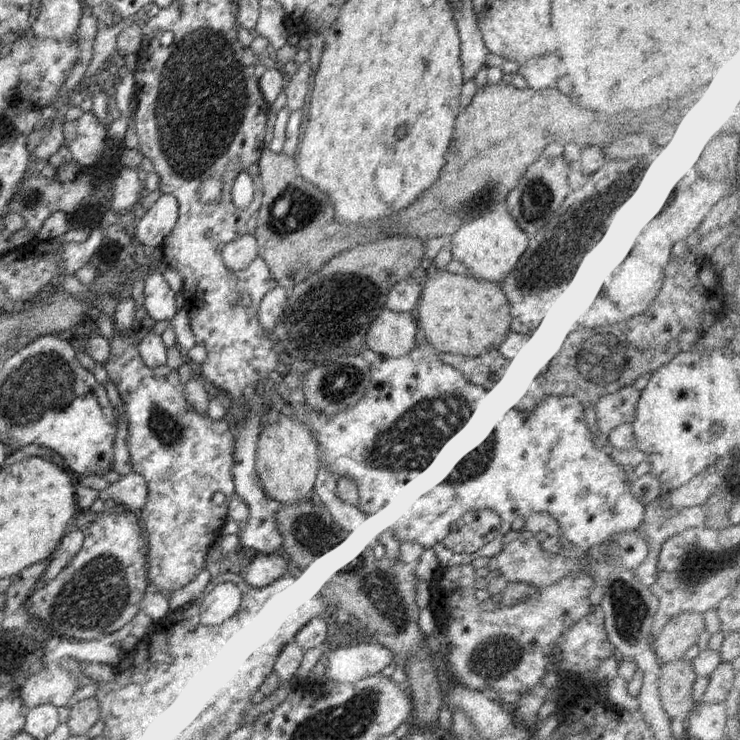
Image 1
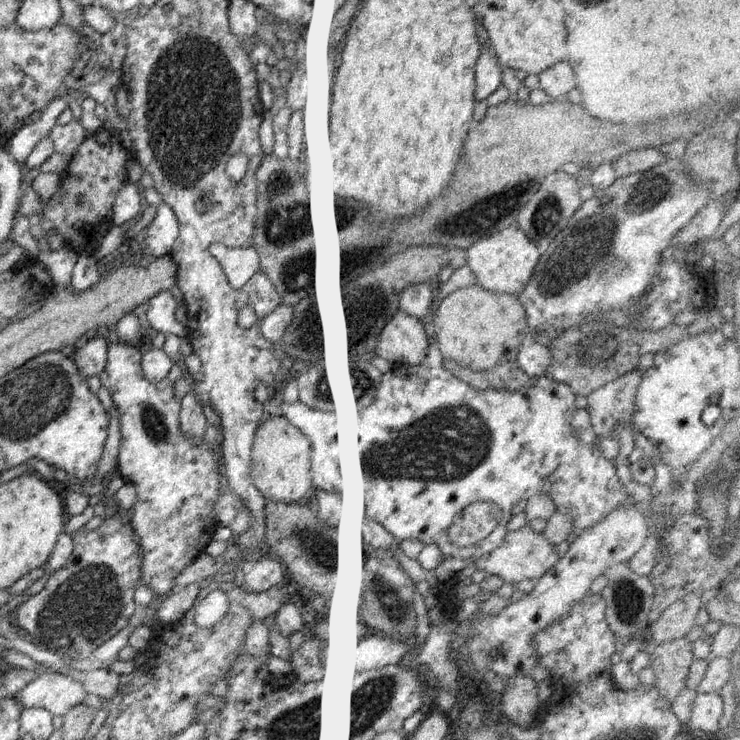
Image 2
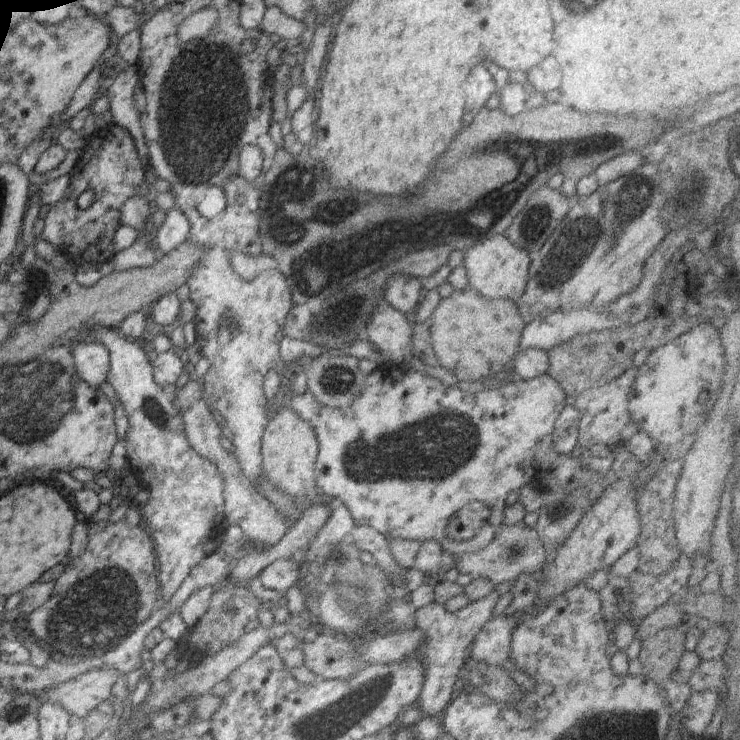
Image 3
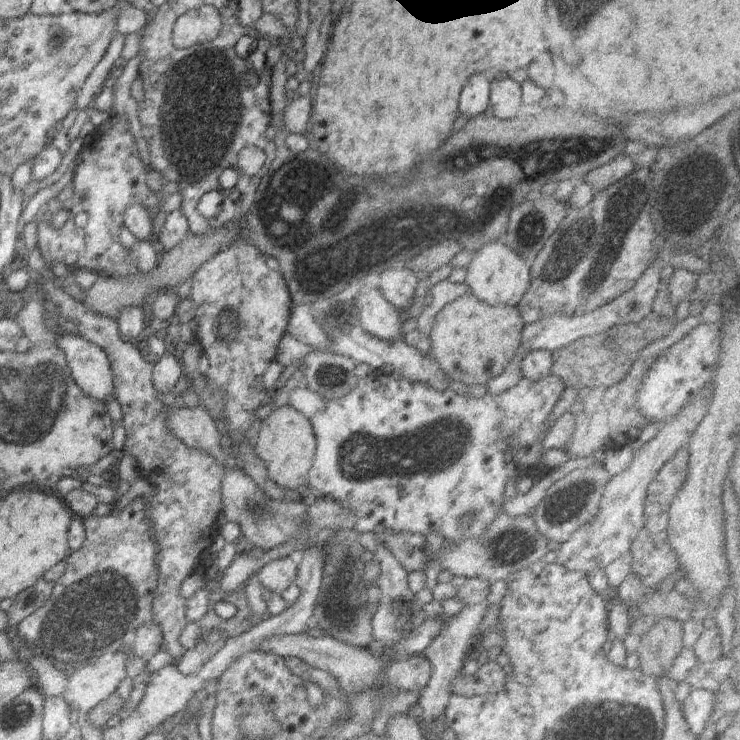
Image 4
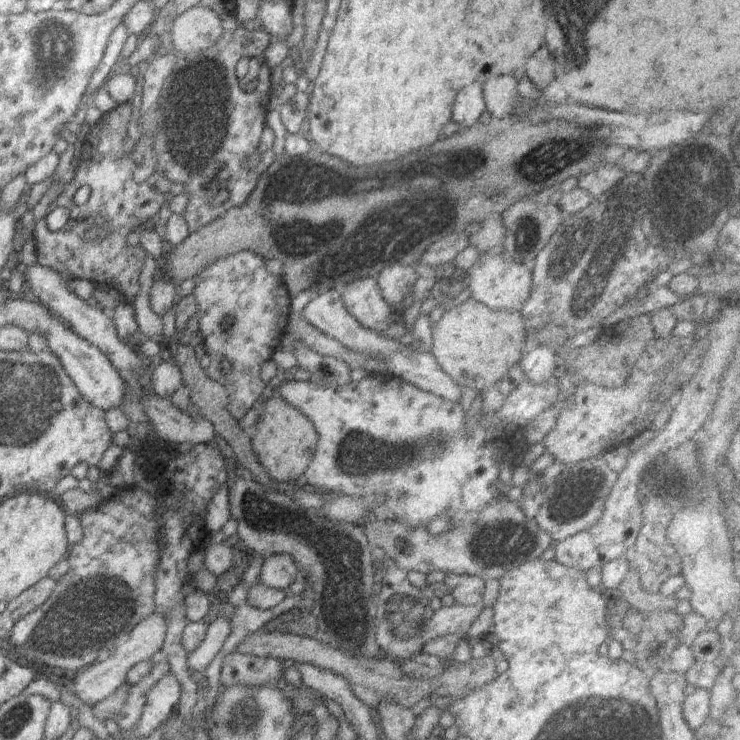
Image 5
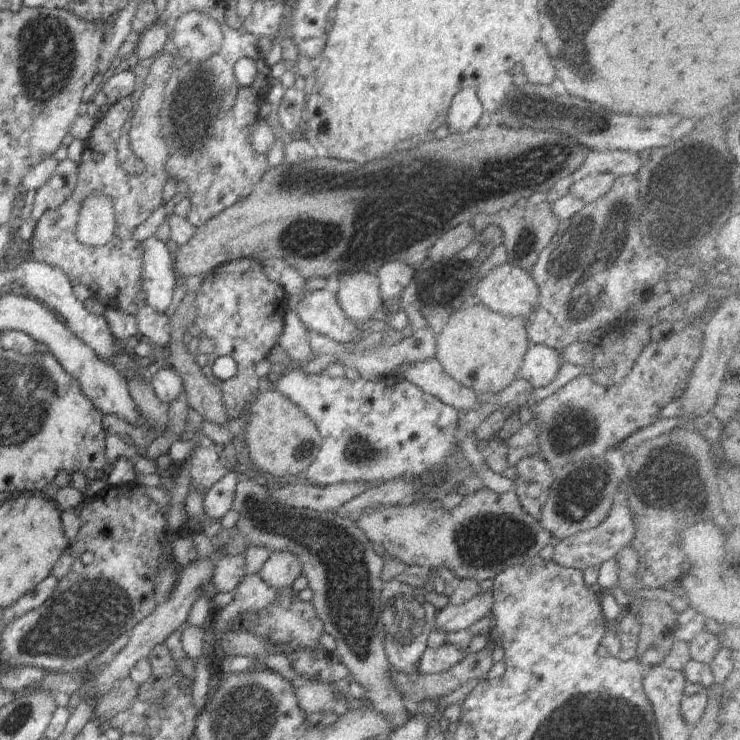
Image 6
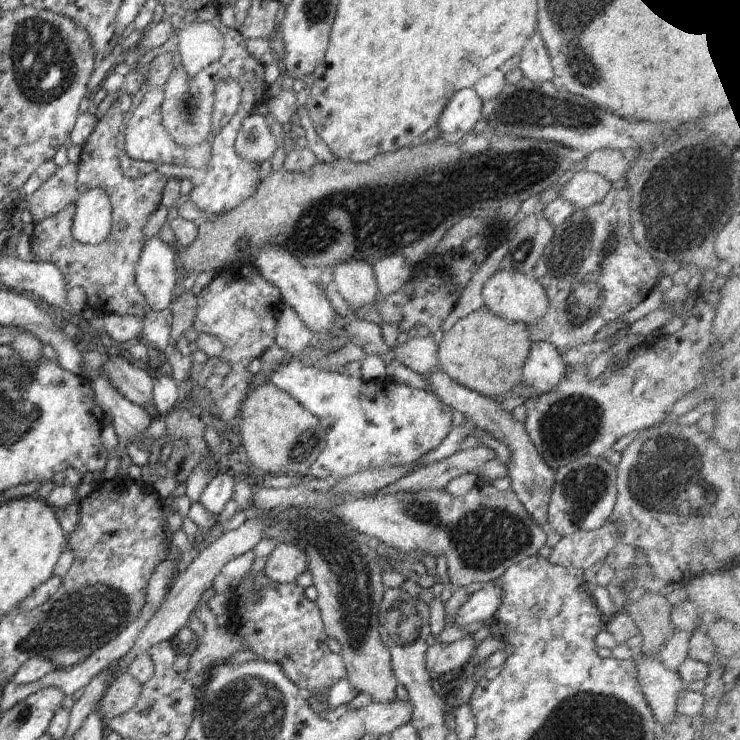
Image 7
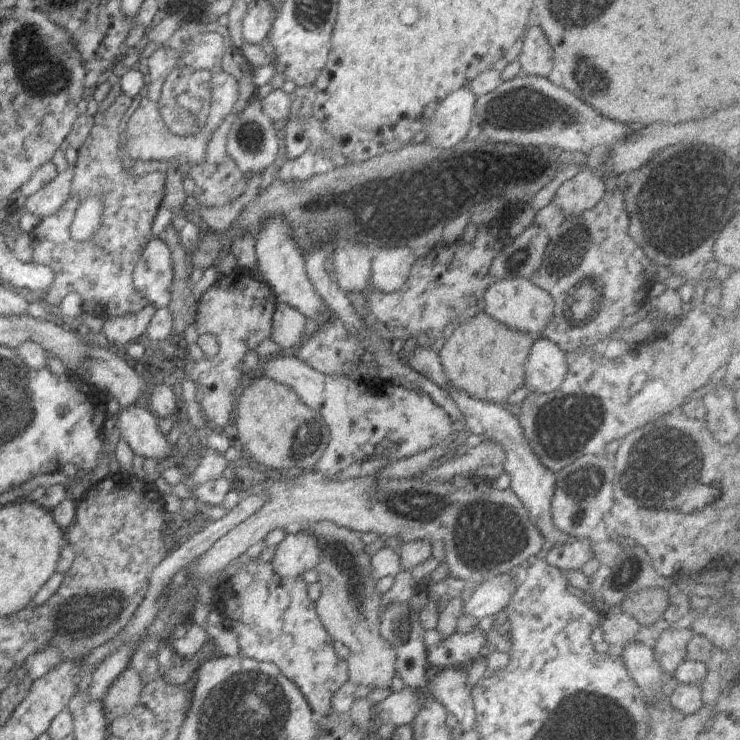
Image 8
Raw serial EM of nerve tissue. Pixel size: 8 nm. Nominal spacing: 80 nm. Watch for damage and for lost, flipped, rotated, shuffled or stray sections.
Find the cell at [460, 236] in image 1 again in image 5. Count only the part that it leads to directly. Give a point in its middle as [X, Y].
[503, 284]

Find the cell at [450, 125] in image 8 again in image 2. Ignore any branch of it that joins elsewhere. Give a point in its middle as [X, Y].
[488, 79]

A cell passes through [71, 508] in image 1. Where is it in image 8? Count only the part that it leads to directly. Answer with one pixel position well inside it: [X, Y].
[10, 554]

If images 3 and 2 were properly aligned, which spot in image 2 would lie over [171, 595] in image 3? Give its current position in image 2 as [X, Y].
[155, 595]

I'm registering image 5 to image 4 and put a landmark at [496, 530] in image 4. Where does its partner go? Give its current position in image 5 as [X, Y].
[496, 530]

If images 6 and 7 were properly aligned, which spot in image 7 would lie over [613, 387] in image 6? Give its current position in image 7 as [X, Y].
[613, 387]

